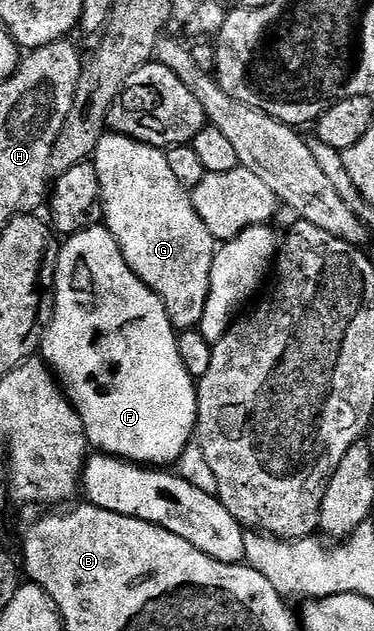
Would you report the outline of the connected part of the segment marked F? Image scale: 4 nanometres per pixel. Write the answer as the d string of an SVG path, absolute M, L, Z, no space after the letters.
M102 224L94 225L91 229L80 233L70 234L64 241L67 242L59 253L59 266L55 269L55 310L51 313L51 322L48 323L47 330L45 325L41 333L42 360L50 365L51 372L55 374L68 401L77 411L85 427L88 446L92 450L148 467L174 466L196 436L199 412L197 411L197 381L196 378L191 377L185 363L182 362L177 330L165 311L165 303L160 299L159 294L155 293L151 286L131 269L117 239Z

